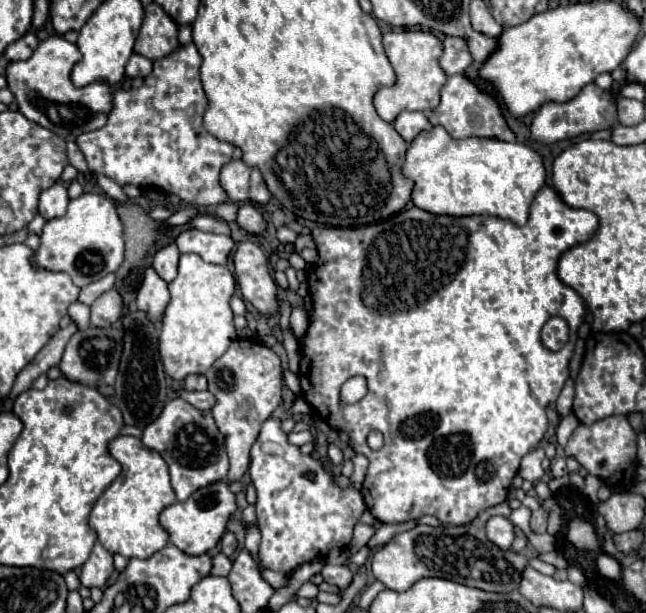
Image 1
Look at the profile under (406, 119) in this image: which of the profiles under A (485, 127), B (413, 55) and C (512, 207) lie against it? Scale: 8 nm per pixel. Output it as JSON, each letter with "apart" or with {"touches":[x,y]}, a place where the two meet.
{"A":{"touches":[427,119]},"B":{"touches":[407,110]},"C":{"touches":[420,132]}}

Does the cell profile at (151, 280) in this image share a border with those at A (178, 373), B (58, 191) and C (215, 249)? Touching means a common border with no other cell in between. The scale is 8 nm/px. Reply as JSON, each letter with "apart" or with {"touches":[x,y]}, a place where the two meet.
{"A":{"touches":[167,303]},"B":"apart","C":"apart"}

